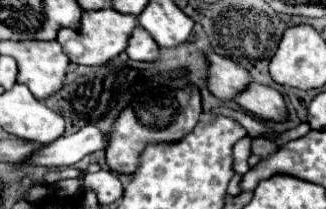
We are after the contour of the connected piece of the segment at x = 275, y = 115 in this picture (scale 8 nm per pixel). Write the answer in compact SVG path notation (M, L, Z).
M253 82L245 88L245 92L241 92L235 98L235 102L241 108L245 108L247 112L251 112L253 116L267 120L267 122L281 124L281 122L289 120L289 112L287 112L283 96L271 86L263 86L263 84Z

